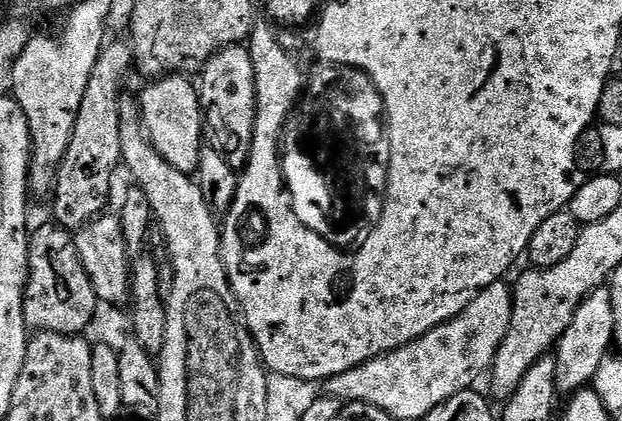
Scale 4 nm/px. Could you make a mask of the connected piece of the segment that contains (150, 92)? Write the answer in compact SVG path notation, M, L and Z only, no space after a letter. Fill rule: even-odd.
M175 73L155 78L140 94L142 123L151 145L158 150L160 157L176 169L187 173L197 172L198 162L204 146L202 125L202 100L197 86L189 83L187 76Z

